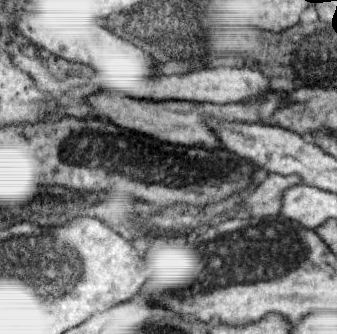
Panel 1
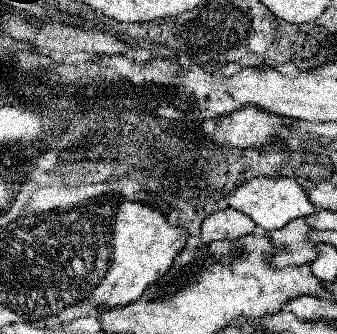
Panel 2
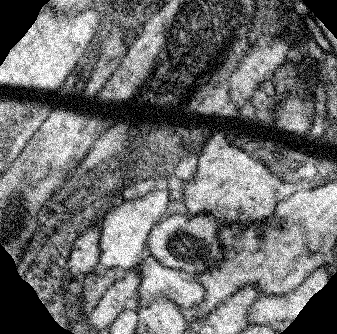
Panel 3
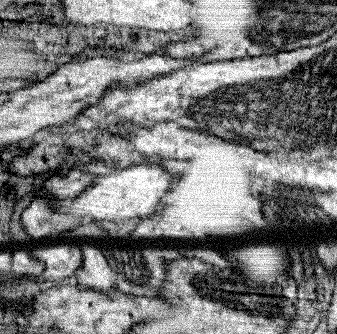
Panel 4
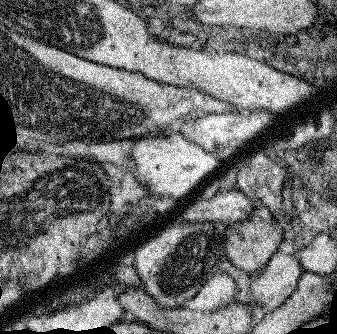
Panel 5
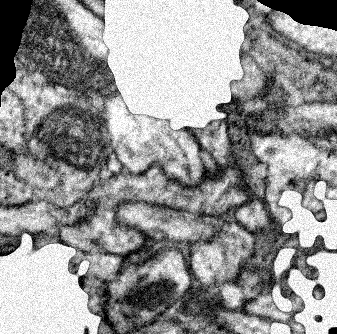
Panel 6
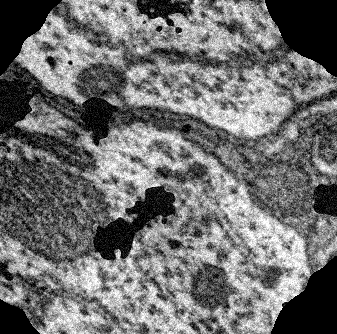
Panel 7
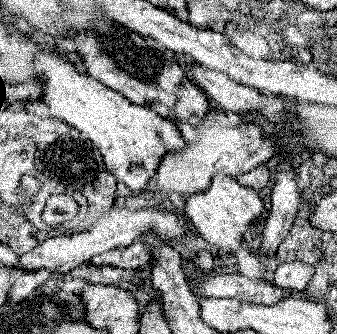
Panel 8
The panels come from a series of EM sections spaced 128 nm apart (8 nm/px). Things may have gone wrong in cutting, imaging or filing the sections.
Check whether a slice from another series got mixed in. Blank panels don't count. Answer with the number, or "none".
7

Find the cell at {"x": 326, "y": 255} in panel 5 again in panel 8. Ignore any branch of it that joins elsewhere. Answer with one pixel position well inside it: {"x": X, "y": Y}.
{"x": 292, "y": 278}

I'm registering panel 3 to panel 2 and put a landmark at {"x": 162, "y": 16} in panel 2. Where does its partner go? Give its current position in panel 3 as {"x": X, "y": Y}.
{"x": 64, "y": 77}

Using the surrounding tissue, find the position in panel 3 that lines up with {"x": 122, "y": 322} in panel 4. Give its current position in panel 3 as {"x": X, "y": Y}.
{"x": 258, "y": 314}

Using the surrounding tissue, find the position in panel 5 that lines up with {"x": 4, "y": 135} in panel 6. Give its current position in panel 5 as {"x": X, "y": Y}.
{"x": 10, "y": 197}

